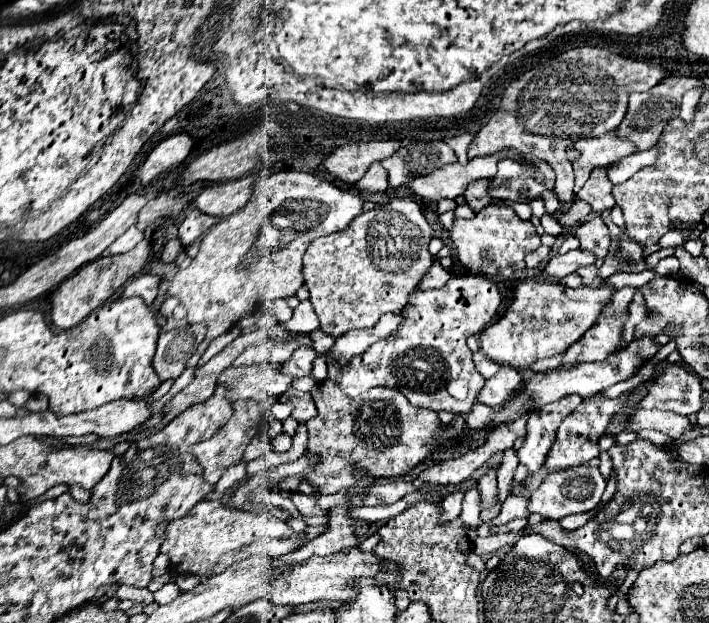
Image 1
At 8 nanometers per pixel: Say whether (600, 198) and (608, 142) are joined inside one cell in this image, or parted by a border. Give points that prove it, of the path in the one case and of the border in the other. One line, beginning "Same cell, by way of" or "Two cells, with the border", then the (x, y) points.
Two cells, with the border (576, 194), (583, 188), (583, 185), (585, 185), (587, 179), (589, 179), (590, 177), (591, 171), (594, 171), (595, 167), (607, 168)

